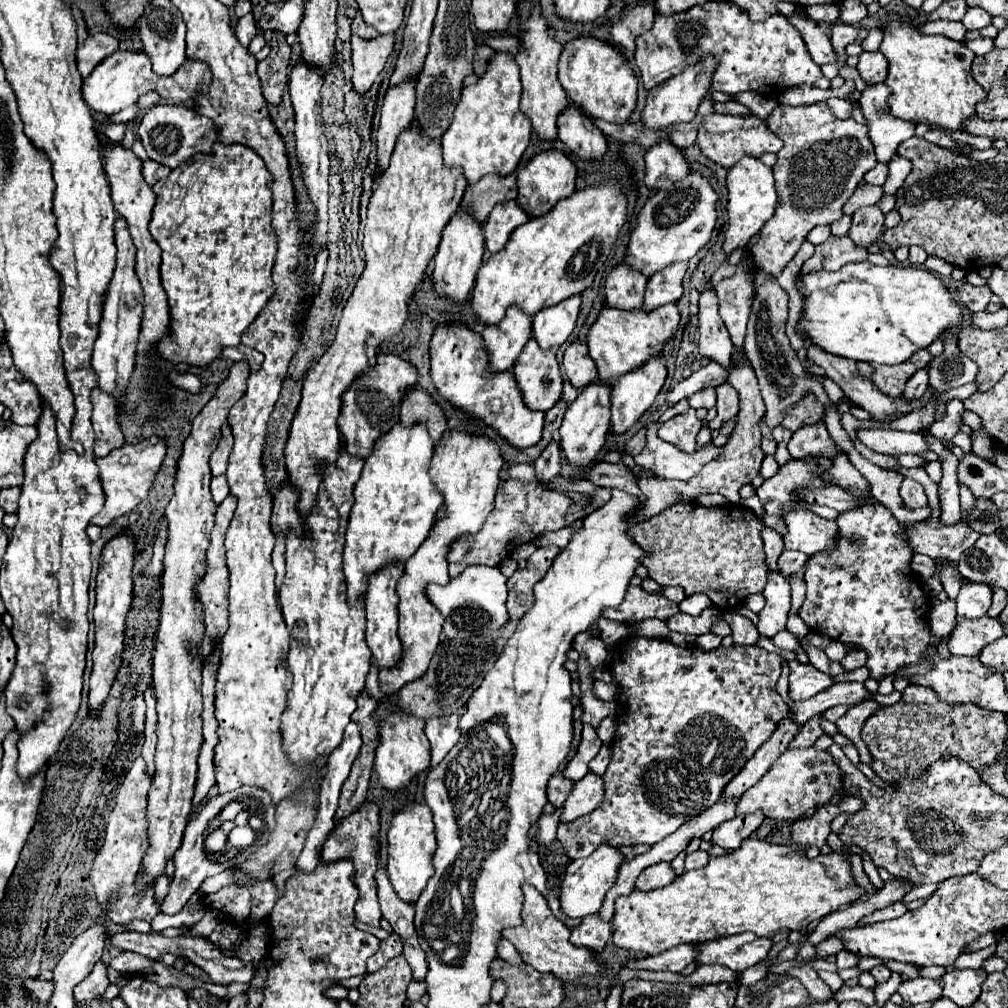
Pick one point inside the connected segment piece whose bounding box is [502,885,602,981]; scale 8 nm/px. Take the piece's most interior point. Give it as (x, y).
(542, 940)

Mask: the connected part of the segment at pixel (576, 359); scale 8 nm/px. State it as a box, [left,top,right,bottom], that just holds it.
[564,343,598,389]

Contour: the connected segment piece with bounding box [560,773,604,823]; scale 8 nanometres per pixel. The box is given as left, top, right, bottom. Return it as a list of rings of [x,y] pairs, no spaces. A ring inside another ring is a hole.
[[[588,773],[586,777],[582,777],[580,781],[574,783],[574,789],[570,791],[568,799],[564,801],[560,821],[568,823],[580,815],[594,811],[598,807],[598,803],[602,801],[602,797],[604,797],[602,779],[594,773]]]

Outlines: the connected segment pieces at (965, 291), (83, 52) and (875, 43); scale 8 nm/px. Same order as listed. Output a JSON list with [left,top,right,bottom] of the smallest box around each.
[[956,283,993,312],[78,33,120,77],[860,29,882,51]]

